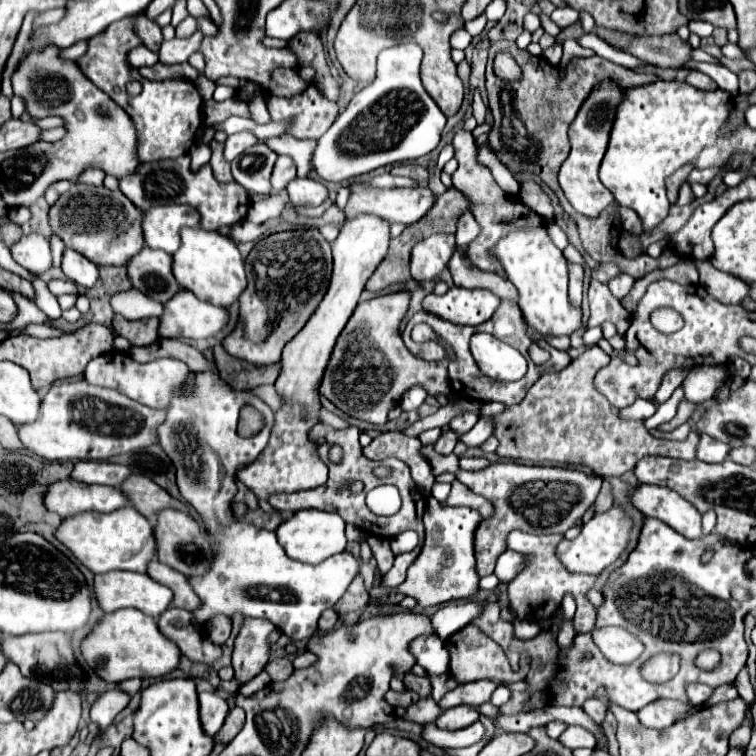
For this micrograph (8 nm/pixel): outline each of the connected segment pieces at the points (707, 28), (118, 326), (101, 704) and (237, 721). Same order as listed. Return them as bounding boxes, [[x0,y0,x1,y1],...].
[[689,22,713,38],[113,314,159,346],[91,688,131,728],[213,706,245,744]]

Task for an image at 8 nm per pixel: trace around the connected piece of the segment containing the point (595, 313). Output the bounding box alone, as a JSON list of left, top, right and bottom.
[589,280,631,335]

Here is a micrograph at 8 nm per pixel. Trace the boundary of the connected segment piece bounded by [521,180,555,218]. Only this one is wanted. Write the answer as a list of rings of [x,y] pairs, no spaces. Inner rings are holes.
[[[527,180],[521,188],[521,200],[533,208],[537,214],[545,216],[545,218],[555,218],[555,210],[551,206],[551,198],[543,192],[543,188],[539,184],[535,184],[533,180]]]

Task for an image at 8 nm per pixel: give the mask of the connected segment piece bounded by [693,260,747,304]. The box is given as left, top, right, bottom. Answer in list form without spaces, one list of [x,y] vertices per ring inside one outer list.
[[[693,260],[697,266],[697,272],[701,276],[701,286],[707,288],[713,298],[717,298],[721,304],[739,304],[747,296],[747,284],[733,274],[719,272],[711,266],[709,260]]]

